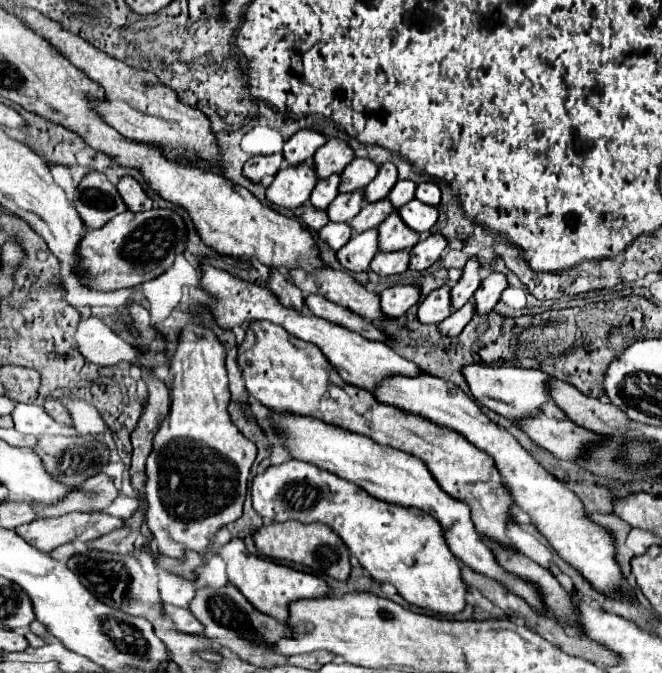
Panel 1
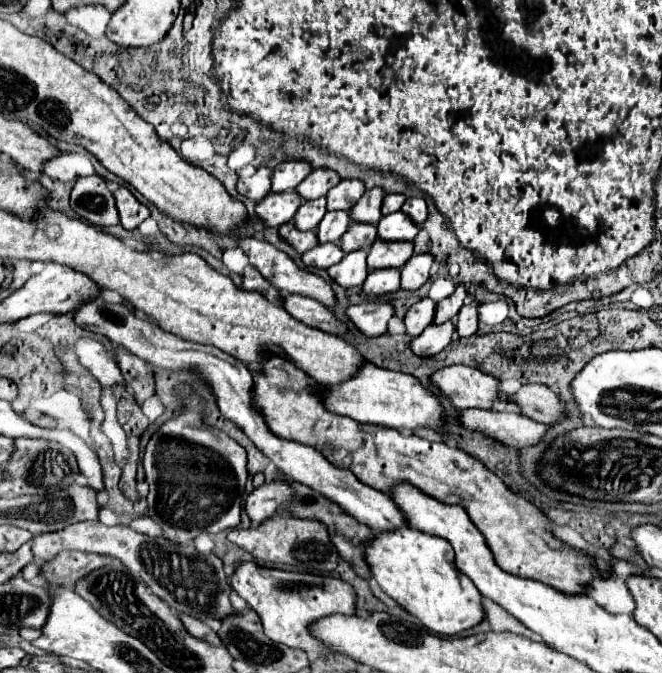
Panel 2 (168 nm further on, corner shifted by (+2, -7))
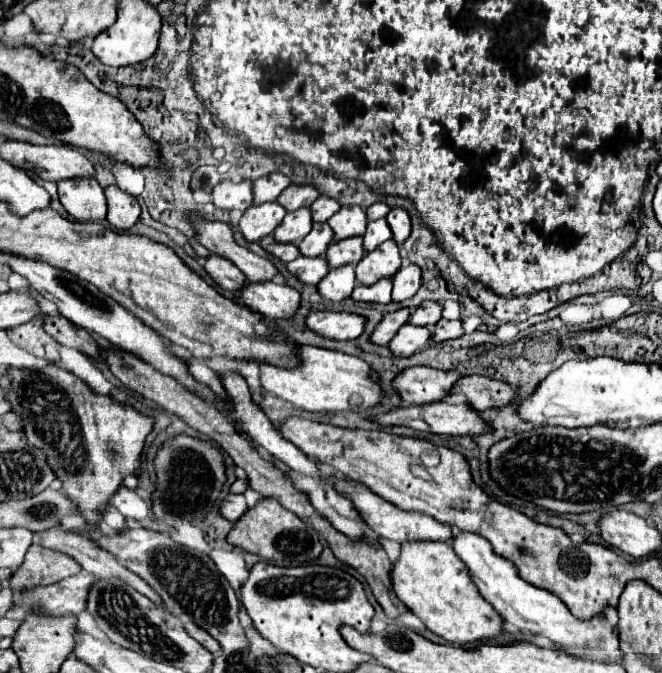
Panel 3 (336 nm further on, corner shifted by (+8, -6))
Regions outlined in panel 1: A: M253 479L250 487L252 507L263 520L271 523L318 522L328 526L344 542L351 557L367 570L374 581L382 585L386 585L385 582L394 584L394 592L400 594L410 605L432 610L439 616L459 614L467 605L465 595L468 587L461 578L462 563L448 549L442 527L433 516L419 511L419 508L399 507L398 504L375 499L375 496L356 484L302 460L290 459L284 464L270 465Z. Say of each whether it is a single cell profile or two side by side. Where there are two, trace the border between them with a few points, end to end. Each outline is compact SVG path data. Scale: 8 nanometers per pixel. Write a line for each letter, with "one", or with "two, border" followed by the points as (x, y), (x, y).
A: one

